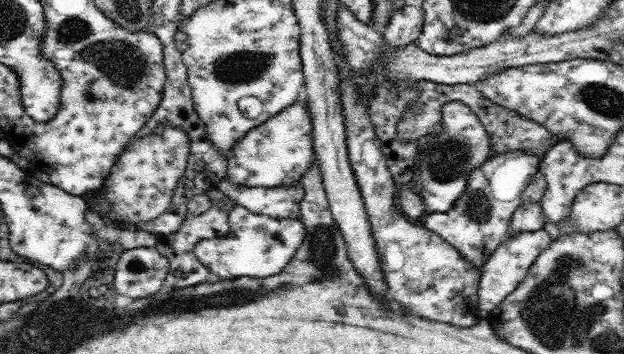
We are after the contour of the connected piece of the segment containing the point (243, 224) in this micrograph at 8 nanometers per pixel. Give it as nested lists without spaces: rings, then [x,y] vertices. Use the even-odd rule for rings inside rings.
[[[239,205],[229,211],[228,226],[228,234],[221,235],[216,242],[194,246],[194,255],[215,279],[266,278],[278,274],[292,260],[306,234],[305,224],[300,218],[275,219],[254,214]]]

